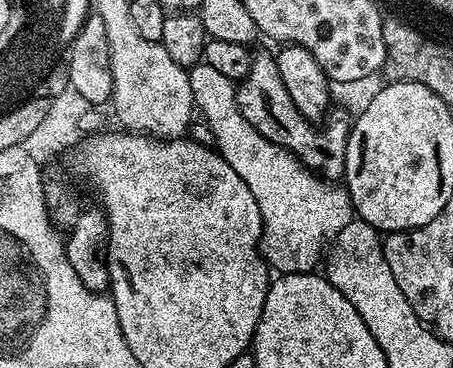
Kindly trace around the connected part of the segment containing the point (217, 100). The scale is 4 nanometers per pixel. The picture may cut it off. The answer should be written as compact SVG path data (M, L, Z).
M199 62L188 71L195 110L214 133L214 147L220 156L246 181L246 189L254 193L264 222L262 254L271 270L285 275L312 273L321 266L330 244L348 222L354 219L352 199L339 182L320 178L304 166L297 155L274 141L266 141L238 109L237 84L230 77L217 73L206 62Z

